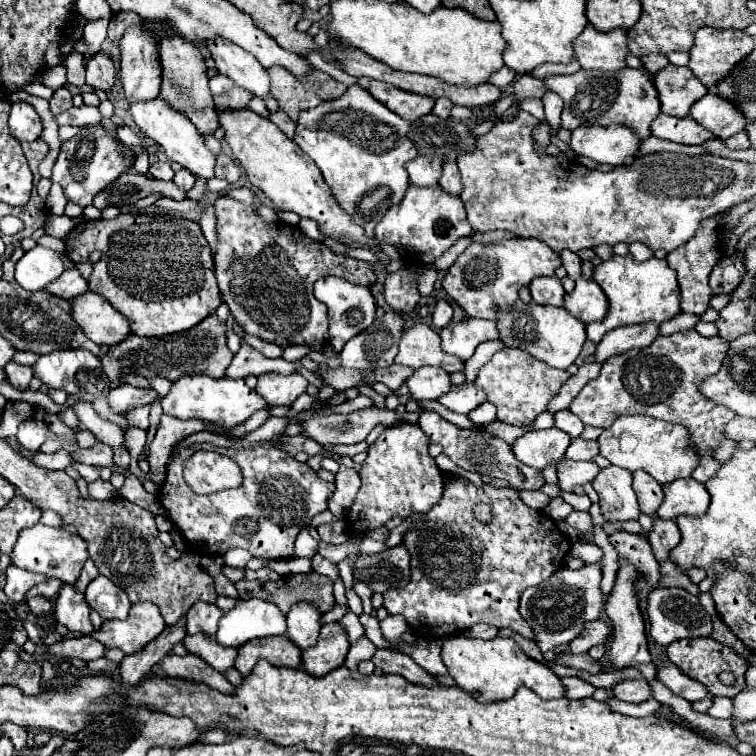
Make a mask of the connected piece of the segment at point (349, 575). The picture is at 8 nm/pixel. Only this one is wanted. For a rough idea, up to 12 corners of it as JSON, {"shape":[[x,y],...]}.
{"shape":[[345,559],[337,565],[346,591],[351,590],[354,581],[349,561]]}

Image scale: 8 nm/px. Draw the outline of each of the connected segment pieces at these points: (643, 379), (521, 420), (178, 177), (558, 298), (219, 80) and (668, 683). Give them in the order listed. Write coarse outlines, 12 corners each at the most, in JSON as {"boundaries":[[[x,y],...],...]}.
{"boundaries":[[[695,329],[605,361],[569,411],[607,429],[643,413],[721,447],[731,409],[699,383],[729,343]],[[503,349],[475,383],[497,419],[529,425],[571,377]],[[179,169],[173,181],[189,191],[195,176],[187,169]],[[535,277],[529,285],[539,305],[563,305],[565,291],[553,277]],[[225,75],[209,79],[211,95],[233,89],[233,81]],[[657,655],[657,679],[687,701],[709,697],[709,689],[683,675],[667,655]]]}

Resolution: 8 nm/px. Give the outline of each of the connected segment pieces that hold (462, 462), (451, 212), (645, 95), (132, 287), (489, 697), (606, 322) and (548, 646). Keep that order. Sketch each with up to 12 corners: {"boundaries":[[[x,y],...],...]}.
{"boundaries":[[[423,411],[419,427],[467,471],[517,489],[541,489],[541,471],[517,461],[511,445]],[[411,187],[375,237],[413,265],[435,263],[473,229],[463,201]],[[645,69],[547,77],[563,127],[625,125],[661,113]],[[121,213],[67,255],[139,337],[187,331],[221,293],[199,223]],[[465,635],[443,641],[457,687],[483,703],[529,687],[543,699],[565,695],[547,665],[513,639]],[[613,255],[593,279],[609,299],[599,343],[621,325],[669,321],[679,307],[665,259]],[[601,565],[557,569],[521,595],[545,653],[603,611]]]}

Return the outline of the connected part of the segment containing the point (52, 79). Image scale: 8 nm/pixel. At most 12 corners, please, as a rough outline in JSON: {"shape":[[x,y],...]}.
{"shape":[[61,65],[43,73],[43,84],[55,91],[66,84]]}

